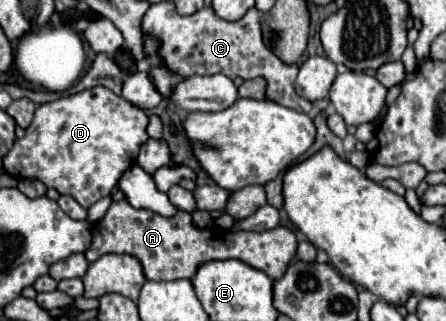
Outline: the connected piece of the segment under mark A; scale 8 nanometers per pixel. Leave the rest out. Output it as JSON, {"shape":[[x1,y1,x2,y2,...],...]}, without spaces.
{"shape":[[126,199,112,203,106,215,96,221,92,229,92,245,84,253,92,263,104,253,126,253,142,263,148,281,176,281,192,279,198,265,212,259,240,259,246,265,264,271,270,279,280,279,284,269,296,253,296,235,286,227,270,231,224,231,224,229,198,229,186,211,178,211,166,219,148,209,136,209]]}

